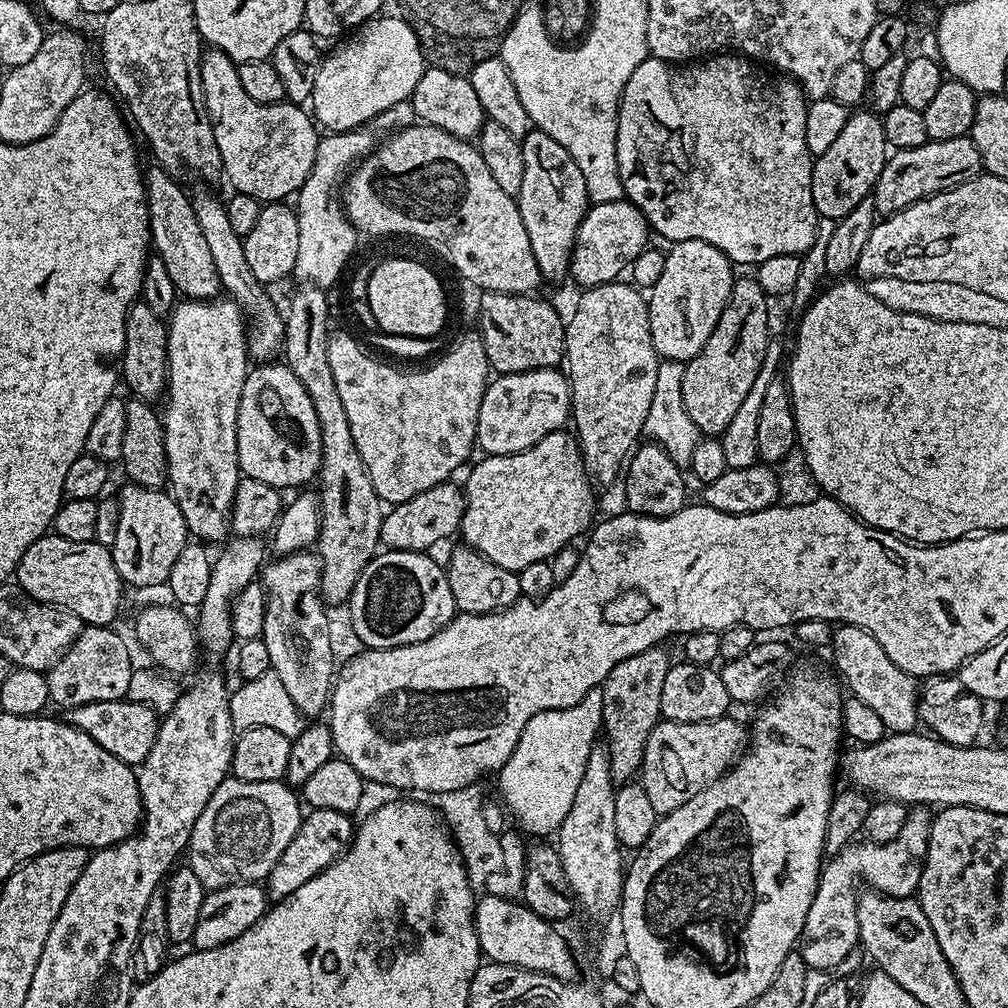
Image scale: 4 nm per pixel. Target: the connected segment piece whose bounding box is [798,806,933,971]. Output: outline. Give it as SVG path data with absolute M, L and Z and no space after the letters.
M913 807L909 811L908 821L902 826L894 842L878 844L869 840L856 840L825 861L820 871L819 886L816 887L814 900L807 911L806 922L803 923L803 932L798 941L798 951L809 969L837 969L857 947L858 876L866 882L865 885L885 896L911 897L919 889L930 842L932 817L933 813L927 807Z

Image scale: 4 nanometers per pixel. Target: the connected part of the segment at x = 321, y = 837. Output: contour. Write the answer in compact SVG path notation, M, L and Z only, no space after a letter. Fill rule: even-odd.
M311 809L301 819L298 834L290 842L290 846L282 850L282 858L278 858L278 862L274 862L270 870L266 881L269 901L275 902L294 894L298 886L310 882L310 878L326 870L326 866L333 864L339 856L343 856L348 851L354 835L354 820L352 824L352 819L353 817L347 812Z

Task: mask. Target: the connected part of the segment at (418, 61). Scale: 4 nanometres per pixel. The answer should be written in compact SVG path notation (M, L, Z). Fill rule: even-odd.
M377 15L359 30L353 31L332 53L325 55L320 61L318 78L314 78L314 90L310 101L310 112L315 123L321 129L333 132L351 132L359 129L367 120L383 114L387 108L400 104L411 97L414 86L418 86L418 78L422 78L426 63L415 30L407 19L399 20L396 16Z

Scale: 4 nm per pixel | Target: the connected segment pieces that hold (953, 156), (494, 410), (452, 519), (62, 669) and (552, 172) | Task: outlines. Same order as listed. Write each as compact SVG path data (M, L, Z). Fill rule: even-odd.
M971 135L949 140L929 140L914 150L893 151L884 162L884 169L872 190L871 198L881 217L892 216L903 208L909 208L914 202L925 200L935 192L957 188L959 184L981 175L981 172L978 146L974 146Z
M539 368L529 372L505 372L497 375L484 391L482 406L478 410L476 444L481 453L489 456L505 456L534 446L546 434L561 431L569 423L572 411L572 390L568 377L556 368Z
M445 482L414 494L406 502L389 507L380 527L380 543L394 552L428 552L435 544L454 537L460 531L464 517L464 489L459 483Z
M108 626L81 627L76 641L46 673L53 705L61 704L65 710L71 710L86 702L123 700L127 697L134 661L123 638L118 633L111 632L112 630Z
M539 130L529 131L522 140L522 190L515 197L516 205L522 214L522 226L526 226L526 234L530 237L530 250L534 250L534 262L538 262L538 270L545 281L560 280L569 275L572 267L572 247L578 234L578 226L589 210L590 201L586 194L586 178L582 178L582 170L578 170L578 162L570 158L566 146L554 142L550 134Z

